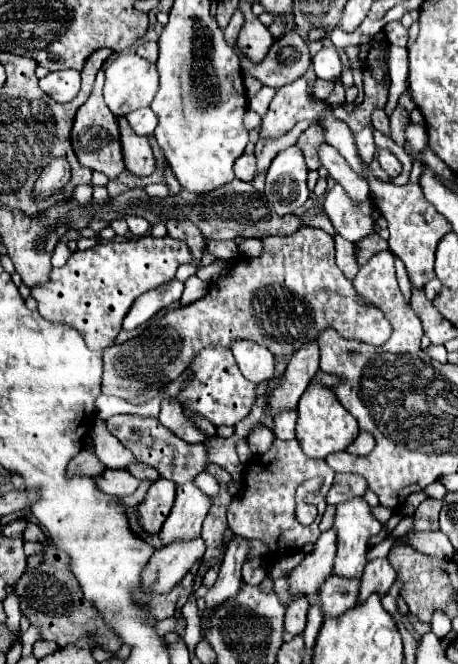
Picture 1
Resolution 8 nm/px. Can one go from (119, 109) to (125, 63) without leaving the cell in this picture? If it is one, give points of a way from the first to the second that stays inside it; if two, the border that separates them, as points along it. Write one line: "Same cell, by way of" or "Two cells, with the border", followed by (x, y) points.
Same cell, by way of (117, 110), (119, 78)

